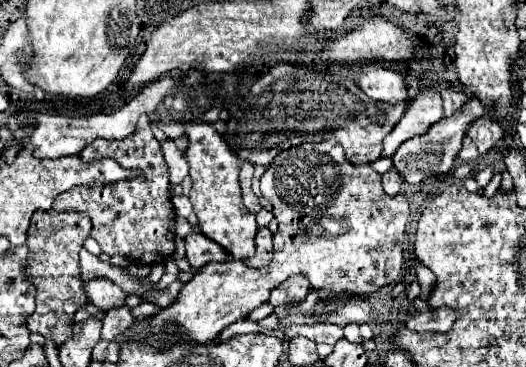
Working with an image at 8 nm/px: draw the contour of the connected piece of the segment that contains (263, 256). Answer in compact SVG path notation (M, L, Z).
M260 227L256 233L256 255L244 261L248 267L264 267L272 259L272 233L268 227Z

